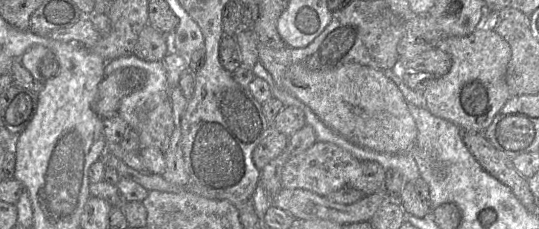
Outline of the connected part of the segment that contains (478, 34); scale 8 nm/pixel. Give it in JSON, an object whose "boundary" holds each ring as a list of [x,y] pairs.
{"boundary":[[[484,22],[467,36],[444,38],[442,47],[451,55],[452,66],[447,74],[435,78],[424,89],[425,107],[433,115],[456,124],[462,131],[484,133],[511,97],[506,83],[510,45]]]}

